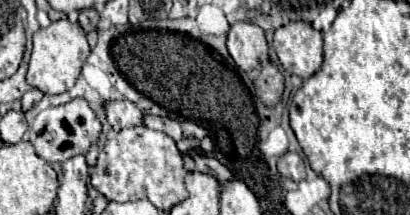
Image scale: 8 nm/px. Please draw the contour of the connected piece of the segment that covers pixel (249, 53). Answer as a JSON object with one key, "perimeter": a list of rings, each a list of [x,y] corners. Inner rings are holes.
{"perimeter":[[[240,21],[230,27],[228,51],[242,71],[258,71],[260,57],[268,51],[264,31],[256,23]]]}

